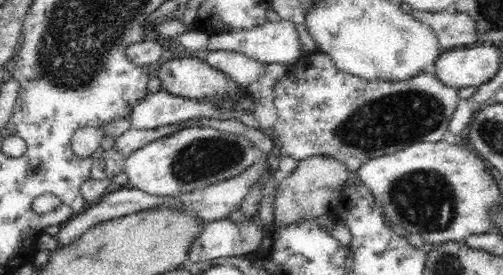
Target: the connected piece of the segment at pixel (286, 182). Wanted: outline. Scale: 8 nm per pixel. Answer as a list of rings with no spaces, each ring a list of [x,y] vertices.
[[[319,155],[305,158],[298,162],[297,168],[284,178],[273,190],[273,220],[276,228],[289,228],[307,220],[315,220],[318,216],[331,213],[338,206],[341,188],[347,183],[349,169],[331,156]]]

